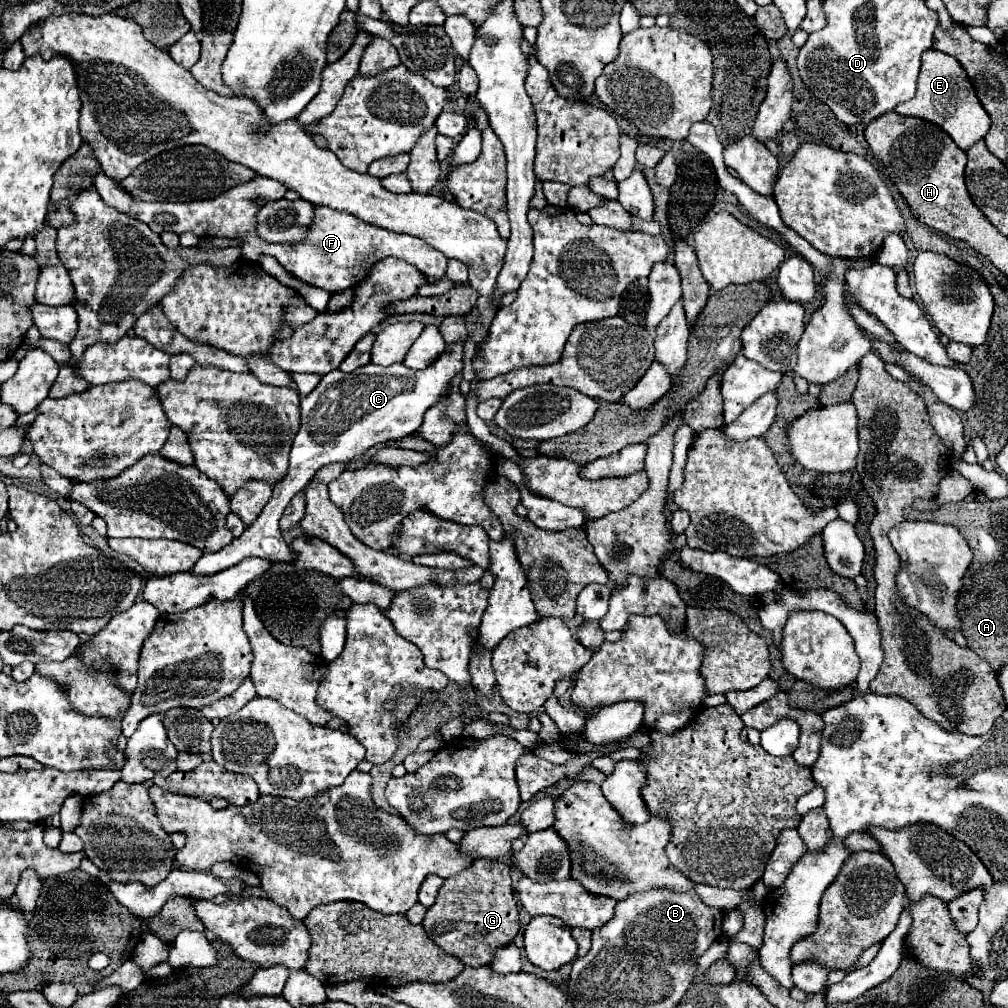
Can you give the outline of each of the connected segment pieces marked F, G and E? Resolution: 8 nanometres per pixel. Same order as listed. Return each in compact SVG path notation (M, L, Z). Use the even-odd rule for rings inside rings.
M316 207L314 209L314 219L310 223L310 231L302 241L294 243L266 243L254 233L244 233L238 235L236 241L240 243L242 257L246 261L258 261L260 255L272 255L284 269L288 269L296 279L326 289L330 293L338 293L350 287L356 287L368 273L368 269L386 257L398 257L420 271L428 275L430 281L438 281L446 273L448 259L440 253L434 251L430 245L426 245L420 239L392 233L388 229L382 229L372 223L360 221L354 215L330 209L330 207Z
M474 861L458 875L446 879L436 903L426 911L422 927L438 947L458 957L464 965L490 965L496 949L510 945L520 929L510 867L502 861Z
M928 49L922 55L922 67L918 75L918 91L916 97L900 103L896 107L896 113L908 115L908 117L920 117L926 119L938 127L942 127L960 149L972 147L976 141L984 139L984 135L990 129L990 117L980 105L972 83L968 81L968 75L964 73L962 65L956 63L954 57L948 57L936 49Z

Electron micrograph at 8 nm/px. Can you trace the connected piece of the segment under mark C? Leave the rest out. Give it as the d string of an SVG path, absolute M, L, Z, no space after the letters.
M452 343L448 347L450 349L446 349L438 357L438 361L424 371L402 367L402 363L394 363L388 367L368 363L354 373L342 373L338 369L326 373L320 385L300 401L302 425L294 437L294 445L290 451L290 471L280 483L274 485L272 497L262 509L260 517L238 539L220 549L220 553L204 553L194 565L192 573L214 575L248 557L260 557L272 563L294 561L294 553L282 539L282 533L278 529L278 521L290 499L300 489L304 489L314 473L324 465L336 461L348 463L378 443L396 441L418 431L424 413L446 397L446 393L452 389L454 377L462 371L464 343Z

